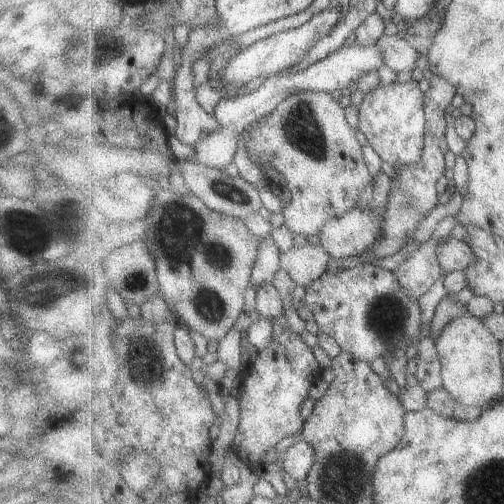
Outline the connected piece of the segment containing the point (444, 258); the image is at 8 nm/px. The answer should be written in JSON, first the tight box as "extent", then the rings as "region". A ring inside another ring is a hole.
{"extent":[437,236,475,273],"region":[[[451,236],[440,240],[437,251],[442,270],[446,273],[465,270],[475,260],[472,246]]]}

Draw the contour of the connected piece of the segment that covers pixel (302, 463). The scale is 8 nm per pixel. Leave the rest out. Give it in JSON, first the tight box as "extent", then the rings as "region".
{"extent":[282,438,316,483],"region":[[[303,438],[294,442],[285,452],[282,466],[297,482],[304,483],[316,461],[314,446]]]}

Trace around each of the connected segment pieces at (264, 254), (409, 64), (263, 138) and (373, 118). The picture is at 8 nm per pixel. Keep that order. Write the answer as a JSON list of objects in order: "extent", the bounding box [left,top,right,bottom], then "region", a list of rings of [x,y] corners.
[{"extent":[251,235,282,292],"region":[[[271,235],[261,239],[261,249],[258,250],[257,262],[252,270],[251,284],[255,286],[255,292],[259,287],[272,282],[275,273],[280,269],[282,254]]]},{"extent":[376,34,420,73],"region":[[[384,34],[376,44],[388,70],[396,73],[413,70],[419,61],[420,54],[401,36]]]},{"extent":[244,91,375,237],"region":[[[297,91],[287,95],[275,110],[256,121],[248,130],[244,140],[250,160],[259,167],[268,167],[281,173],[286,179],[287,189],[292,195],[291,202],[281,211],[285,225],[303,237],[318,235],[331,220],[342,217],[355,207],[359,194],[367,188],[375,176],[371,176],[363,146],[357,140],[356,129],[349,126],[345,110],[338,100],[325,91]]]},{"extent":[359,82,426,168],"region":[[[392,82],[379,84],[364,95],[360,104],[359,130],[381,160],[394,168],[417,165],[422,160],[426,141],[426,94],[419,88],[419,82]]]}]

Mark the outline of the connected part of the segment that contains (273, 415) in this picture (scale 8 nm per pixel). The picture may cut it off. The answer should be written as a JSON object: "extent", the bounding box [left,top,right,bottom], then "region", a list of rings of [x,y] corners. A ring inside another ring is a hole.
{"extent":[231,314,323,468],"region":[[[285,314],[274,322],[272,341],[258,352],[253,364],[243,371],[245,392],[240,399],[240,423],[231,448],[240,464],[257,468],[283,438],[302,432],[305,421],[299,409],[323,372],[312,349],[303,342],[300,334],[291,330]]]}

